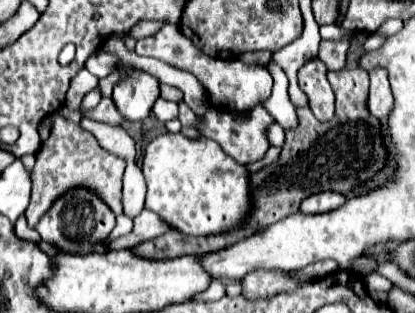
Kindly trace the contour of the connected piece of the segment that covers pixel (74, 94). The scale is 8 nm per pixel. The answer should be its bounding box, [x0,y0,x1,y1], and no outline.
[65,68,99,110]

